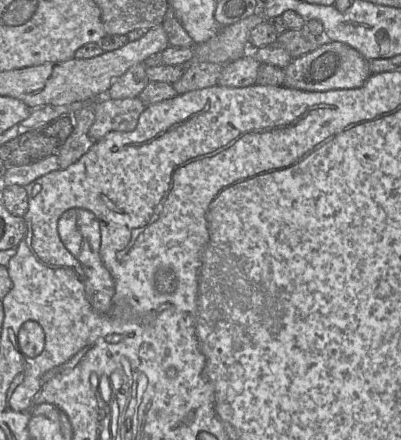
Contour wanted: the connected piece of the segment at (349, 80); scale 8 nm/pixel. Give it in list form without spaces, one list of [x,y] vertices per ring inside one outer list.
[[[328,41],[312,52],[294,58],[284,70],[282,85],[303,91],[359,89],[372,75],[370,61],[356,49],[338,41]]]

